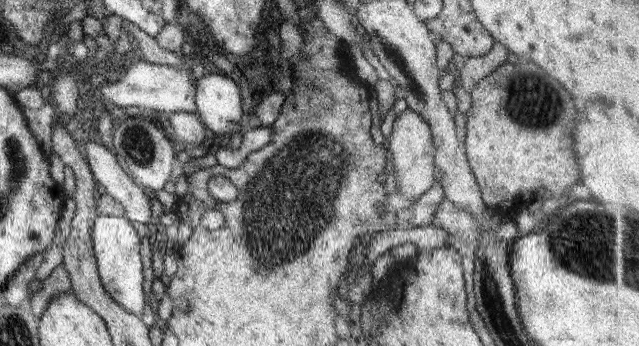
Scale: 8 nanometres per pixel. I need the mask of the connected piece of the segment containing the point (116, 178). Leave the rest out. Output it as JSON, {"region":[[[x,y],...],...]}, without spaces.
{"region":[[[87,142],[83,151],[96,184],[104,186],[106,194],[122,205],[126,220],[146,225],[150,220],[150,207],[142,186],[121,170],[115,156],[100,143]]]}

